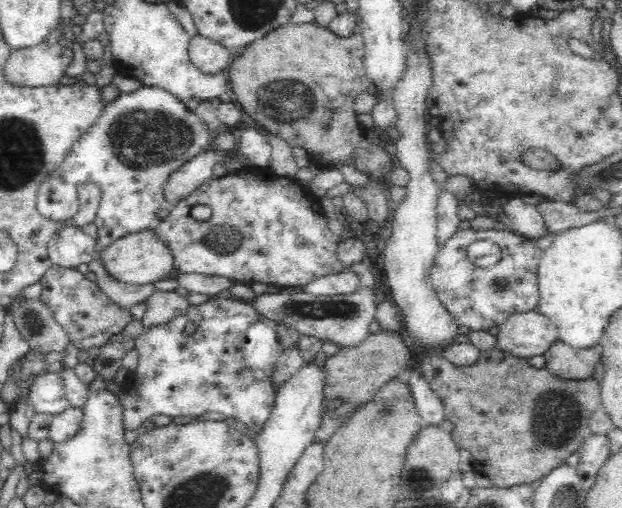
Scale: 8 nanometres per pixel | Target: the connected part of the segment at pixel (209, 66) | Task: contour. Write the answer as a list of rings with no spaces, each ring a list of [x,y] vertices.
[[[194,34],[189,42],[191,62],[203,73],[225,72],[234,55],[235,51],[202,34]]]

